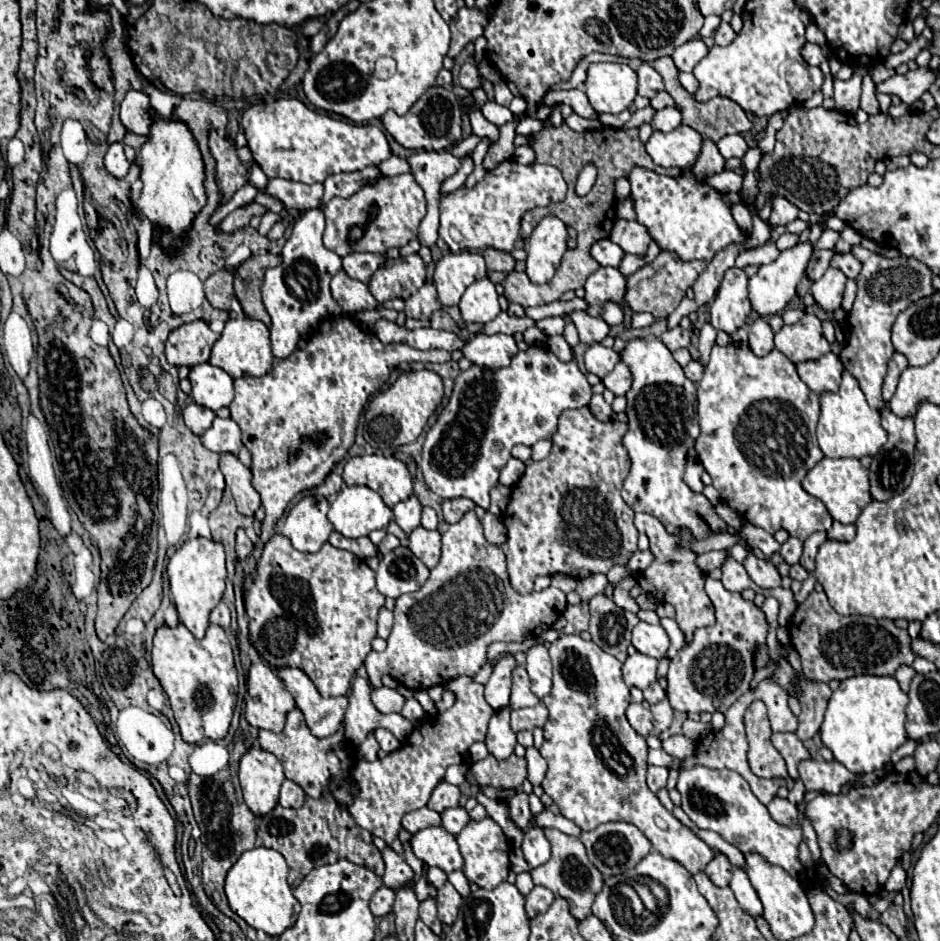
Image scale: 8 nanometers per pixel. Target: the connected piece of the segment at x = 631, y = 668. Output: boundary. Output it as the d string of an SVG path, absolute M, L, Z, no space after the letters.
M642 653L630 655L622 669L626 685L638 687L644 691L648 685L656 681L656 667L658 667L658 661L654 657L648 657Z

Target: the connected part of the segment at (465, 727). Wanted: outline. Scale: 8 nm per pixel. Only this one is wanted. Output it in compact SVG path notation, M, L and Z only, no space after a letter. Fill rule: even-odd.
M456 677L446 683L446 689L456 693L454 707L434 717L434 723L420 723L398 751L386 755L384 759L376 759L374 763L360 759L350 773L360 787L358 799L350 805L352 817L360 827L384 839L388 845L400 831L402 815L428 803L432 789L444 779L446 767L464 763L468 747L474 741L484 741L488 721L494 713L484 699L484 687L474 683L470 677Z

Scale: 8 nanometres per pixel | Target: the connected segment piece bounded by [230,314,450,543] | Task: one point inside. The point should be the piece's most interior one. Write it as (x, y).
(297, 421)

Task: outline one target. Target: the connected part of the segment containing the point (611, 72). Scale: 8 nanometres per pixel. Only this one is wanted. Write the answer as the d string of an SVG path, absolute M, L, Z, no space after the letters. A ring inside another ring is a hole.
M594 63L586 77L586 95L596 113L622 113L636 97L636 73L624 63Z

